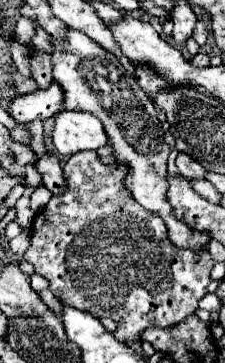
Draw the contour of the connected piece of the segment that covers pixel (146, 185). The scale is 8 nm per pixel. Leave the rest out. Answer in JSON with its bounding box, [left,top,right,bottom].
[53,29,207,249]

